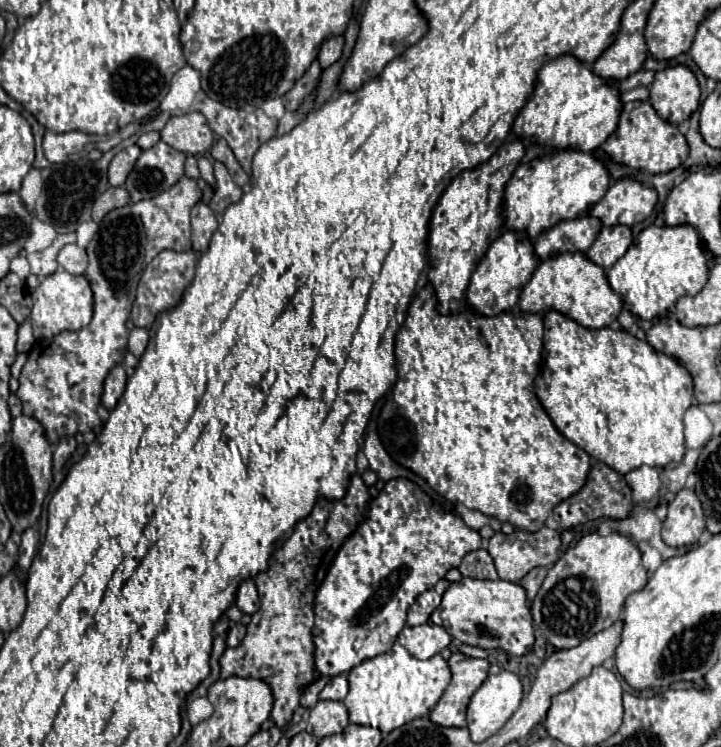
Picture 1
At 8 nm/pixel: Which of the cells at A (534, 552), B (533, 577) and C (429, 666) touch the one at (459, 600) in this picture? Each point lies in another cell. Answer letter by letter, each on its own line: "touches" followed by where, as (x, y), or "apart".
A: touches (508, 580)
B: touches (524, 590)
C: apart

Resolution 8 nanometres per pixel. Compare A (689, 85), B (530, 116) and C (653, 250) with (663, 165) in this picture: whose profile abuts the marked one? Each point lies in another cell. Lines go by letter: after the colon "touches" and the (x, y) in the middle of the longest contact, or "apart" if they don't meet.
A: touches (660, 115)
B: touches (616, 127)
C: apart

